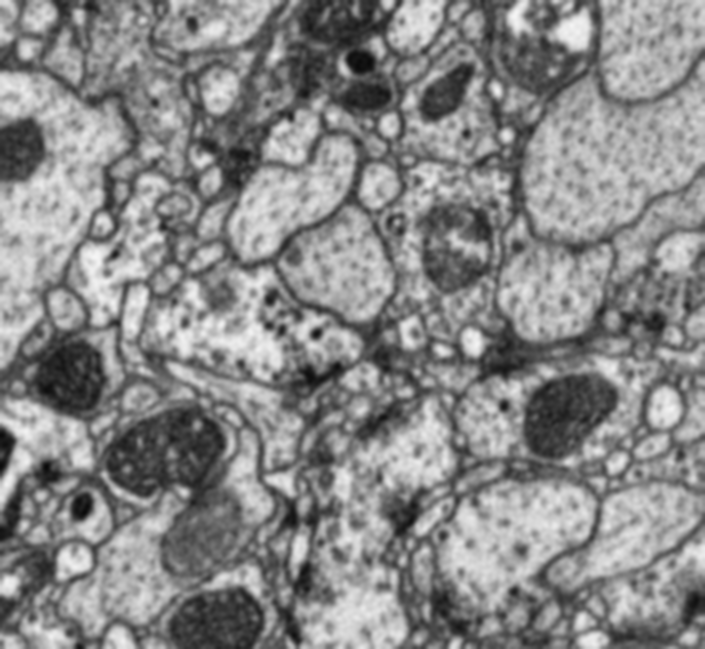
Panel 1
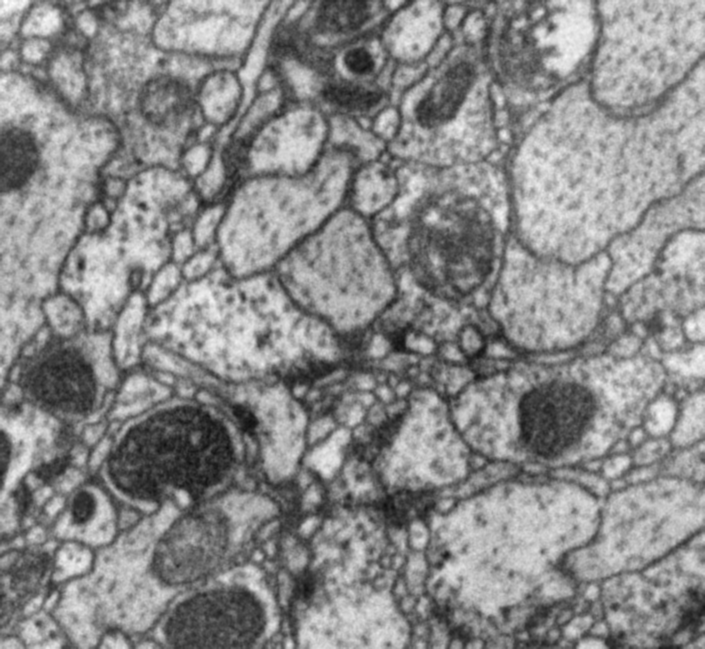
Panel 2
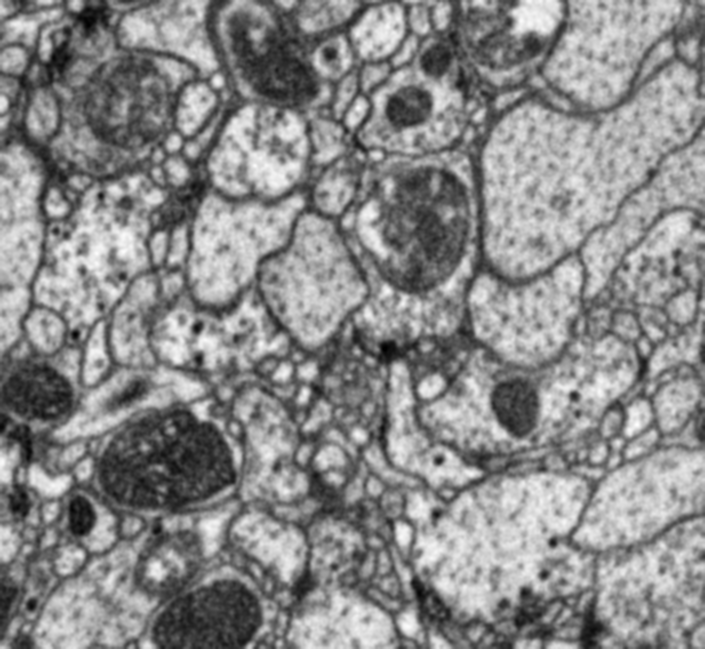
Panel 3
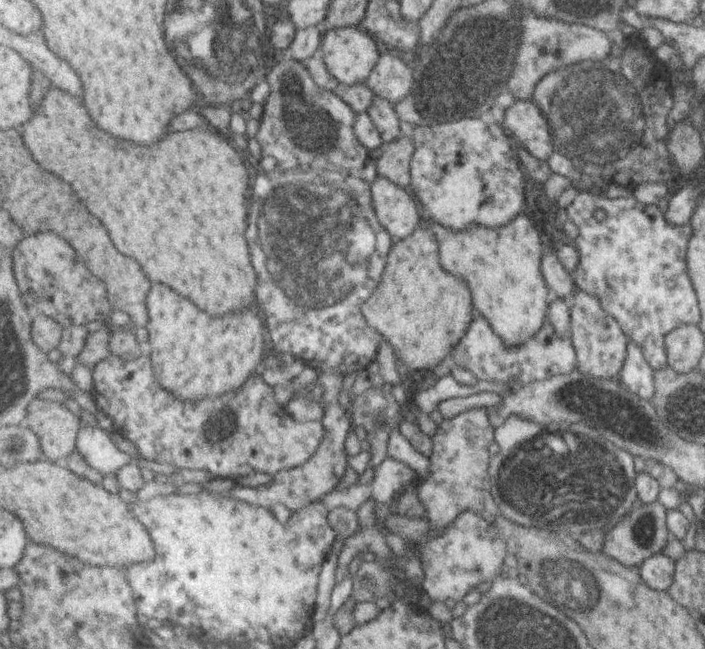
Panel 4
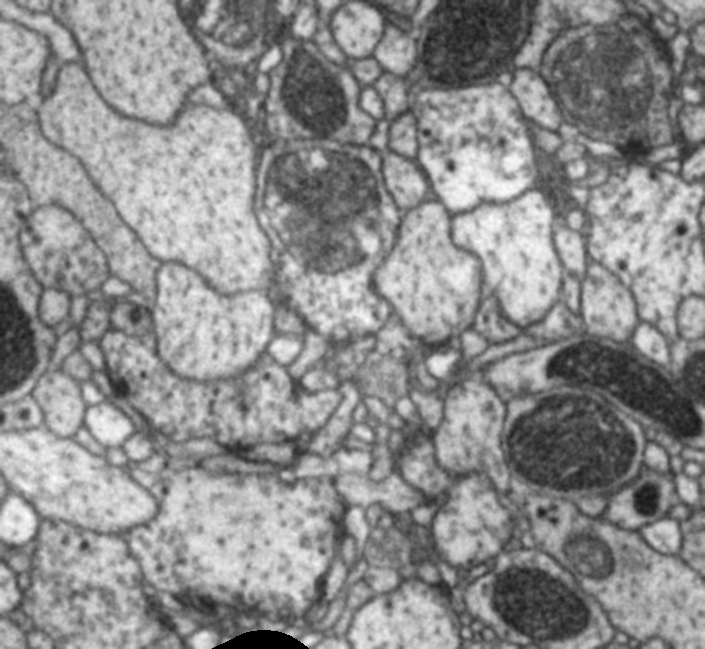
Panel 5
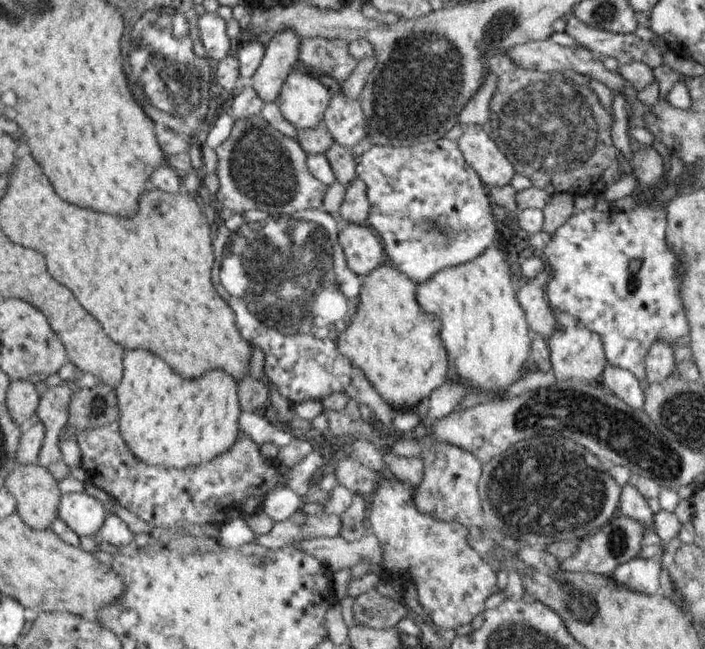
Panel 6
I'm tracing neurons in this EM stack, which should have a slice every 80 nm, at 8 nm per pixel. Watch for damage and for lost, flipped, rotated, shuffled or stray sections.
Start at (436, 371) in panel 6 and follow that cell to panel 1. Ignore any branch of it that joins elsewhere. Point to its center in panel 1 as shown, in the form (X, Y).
(342, 266)

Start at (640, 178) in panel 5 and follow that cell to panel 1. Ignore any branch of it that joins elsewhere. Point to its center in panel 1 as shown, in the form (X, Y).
(99, 275)

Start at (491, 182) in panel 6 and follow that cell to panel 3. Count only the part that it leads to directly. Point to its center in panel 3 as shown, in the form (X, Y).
(198, 101)

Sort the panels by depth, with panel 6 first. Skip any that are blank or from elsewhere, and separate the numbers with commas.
6, 5, 4, 3, 2, 1

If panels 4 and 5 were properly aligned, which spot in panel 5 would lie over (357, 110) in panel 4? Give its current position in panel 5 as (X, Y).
(363, 77)

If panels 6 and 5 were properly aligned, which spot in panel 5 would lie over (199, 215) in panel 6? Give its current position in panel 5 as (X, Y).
(247, 140)

